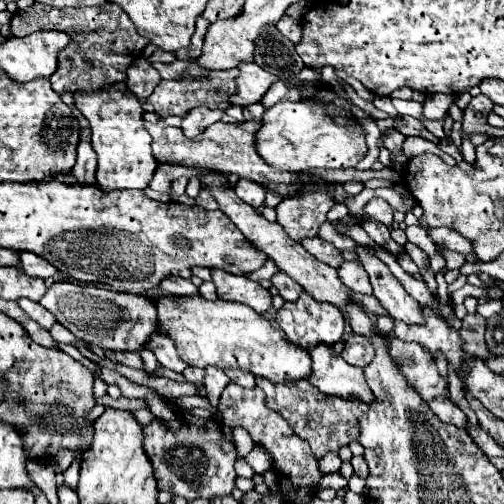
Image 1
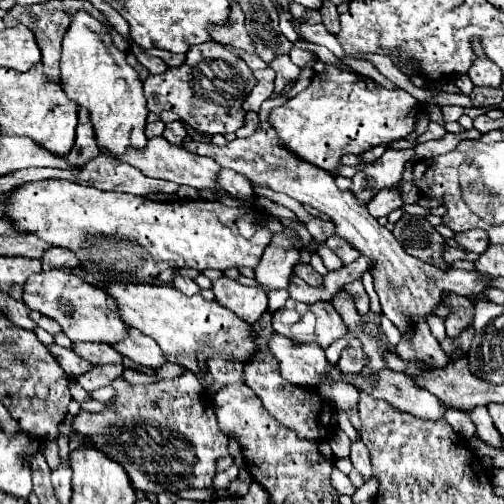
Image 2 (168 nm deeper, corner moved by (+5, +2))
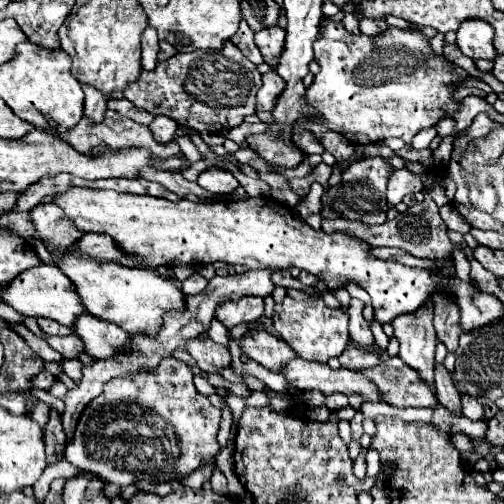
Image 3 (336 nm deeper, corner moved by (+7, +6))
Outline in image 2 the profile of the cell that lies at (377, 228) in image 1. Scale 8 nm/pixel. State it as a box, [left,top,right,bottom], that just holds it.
[184,93,492,339]

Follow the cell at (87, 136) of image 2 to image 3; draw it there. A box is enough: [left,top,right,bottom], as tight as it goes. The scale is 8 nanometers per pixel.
[84,87,108,123]

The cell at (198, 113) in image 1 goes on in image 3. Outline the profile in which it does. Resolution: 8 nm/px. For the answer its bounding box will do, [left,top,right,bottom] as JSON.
[150,115,176,143]

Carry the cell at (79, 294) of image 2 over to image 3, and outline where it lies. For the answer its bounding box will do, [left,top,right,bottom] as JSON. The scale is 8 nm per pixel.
[2,265,86,331]

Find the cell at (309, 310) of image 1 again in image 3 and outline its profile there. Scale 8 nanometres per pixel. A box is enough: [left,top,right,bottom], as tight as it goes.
[272,297,350,363]

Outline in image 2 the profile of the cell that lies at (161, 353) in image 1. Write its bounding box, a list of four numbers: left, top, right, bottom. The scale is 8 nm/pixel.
[112,329,166,369]

